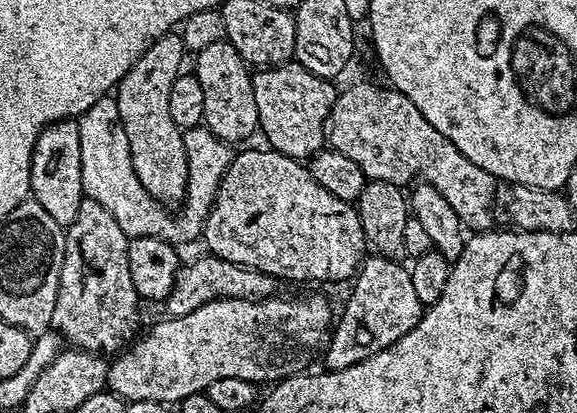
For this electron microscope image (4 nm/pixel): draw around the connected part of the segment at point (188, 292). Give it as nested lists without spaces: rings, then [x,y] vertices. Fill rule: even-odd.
[[[205,255],[190,264],[183,264],[175,275],[174,285],[168,292],[164,305],[169,316],[176,318],[192,313],[204,304],[216,299],[226,300],[254,300],[260,302],[273,298],[279,291],[279,280],[260,270],[252,270],[246,266],[226,261],[213,255]]]

